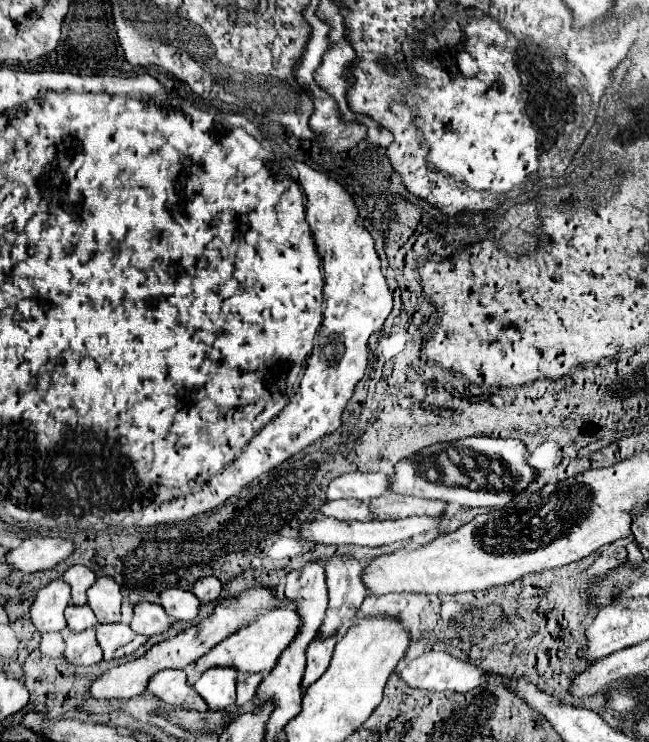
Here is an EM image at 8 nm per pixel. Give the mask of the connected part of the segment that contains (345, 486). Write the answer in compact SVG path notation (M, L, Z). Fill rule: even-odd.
M346 473L328 485L328 499L360 499L370 501L390 491L390 479L382 473Z

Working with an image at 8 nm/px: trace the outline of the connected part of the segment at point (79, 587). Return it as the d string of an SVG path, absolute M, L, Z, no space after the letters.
M72 565L62 575L62 579L72 587L72 603L74 605L84 605L86 603L86 591L96 581L96 575L84 565Z

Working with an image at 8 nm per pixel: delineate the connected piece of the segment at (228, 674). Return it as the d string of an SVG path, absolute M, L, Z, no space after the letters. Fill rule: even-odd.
M214 667L194 683L210 711L228 709L236 701L236 675L238 671L232 667Z

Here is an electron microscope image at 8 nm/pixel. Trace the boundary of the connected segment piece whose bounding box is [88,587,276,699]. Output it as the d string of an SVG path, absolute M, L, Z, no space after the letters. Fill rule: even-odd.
M254 587L250 591L242 591L238 597L228 597L222 599L216 605L216 611L212 613L212 617L204 619L200 625L188 627L184 631L180 631L178 635L154 645L148 649L146 655L132 659L124 665L112 667L106 673L102 673L88 689L90 697L94 699L132 699L138 697L146 691L146 685L150 681L150 677L162 669L184 669L186 665L194 663L196 659L200 659L202 655L206 655L214 645L218 645L222 639L226 639L228 635L232 635L232 631L236 631L238 627L242 627L242 621L252 621L256 619L264 609L268 609L270 605L274 605L276 601L276 591L270 591L266 587Z

